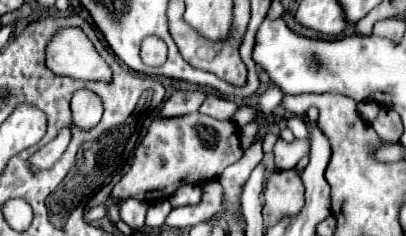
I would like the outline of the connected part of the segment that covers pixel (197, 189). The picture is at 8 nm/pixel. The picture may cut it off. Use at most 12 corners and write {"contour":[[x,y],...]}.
{"contour":[[181,186],[169,196],[173,208],[197,204],[201,186]]}

